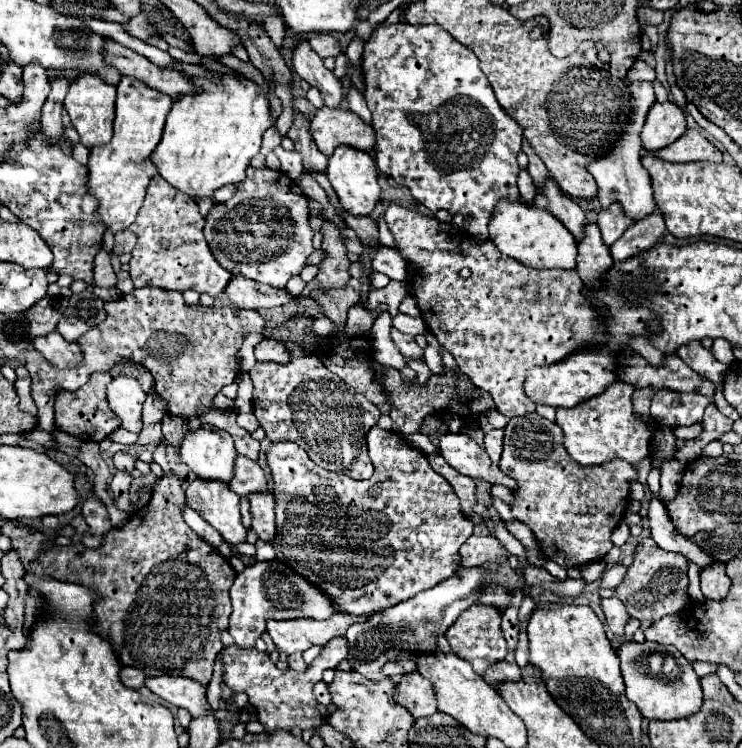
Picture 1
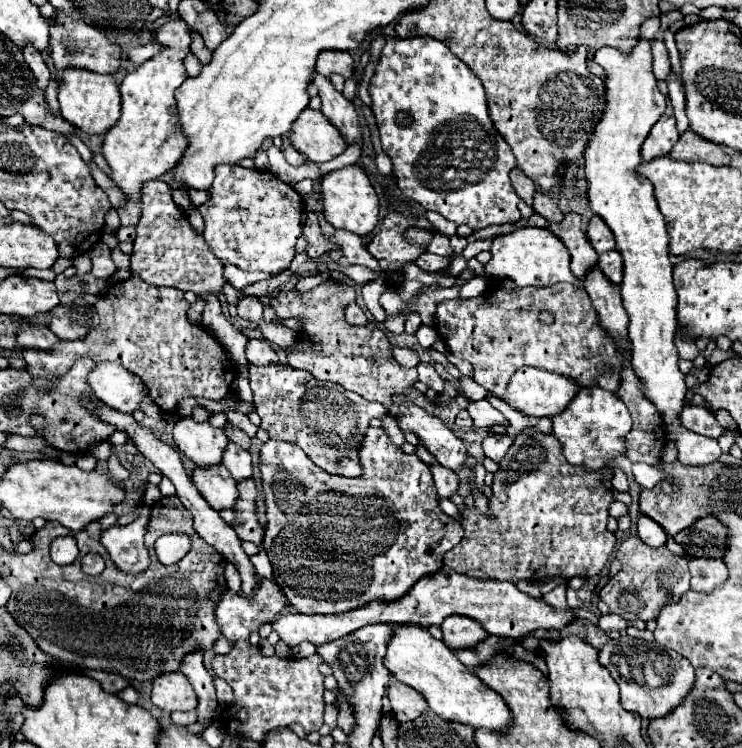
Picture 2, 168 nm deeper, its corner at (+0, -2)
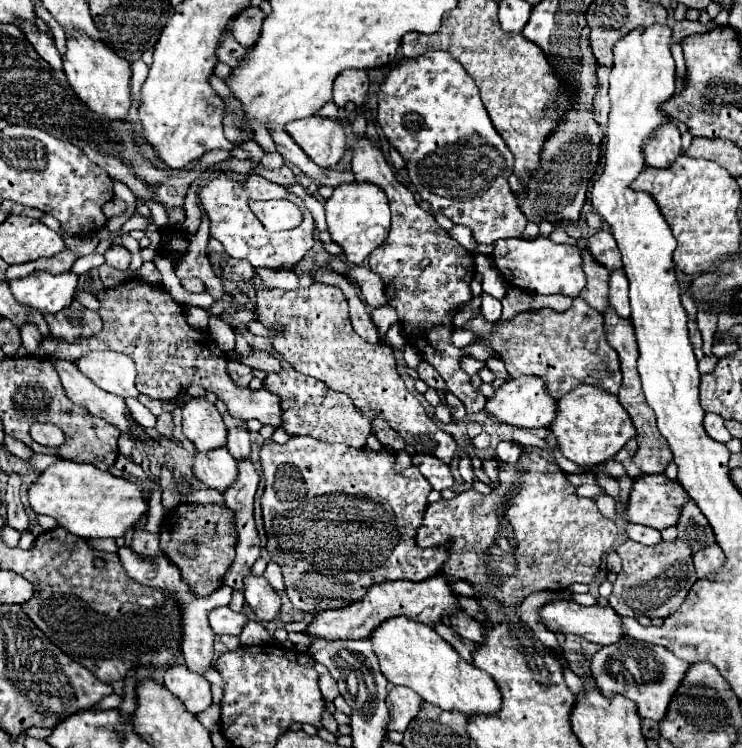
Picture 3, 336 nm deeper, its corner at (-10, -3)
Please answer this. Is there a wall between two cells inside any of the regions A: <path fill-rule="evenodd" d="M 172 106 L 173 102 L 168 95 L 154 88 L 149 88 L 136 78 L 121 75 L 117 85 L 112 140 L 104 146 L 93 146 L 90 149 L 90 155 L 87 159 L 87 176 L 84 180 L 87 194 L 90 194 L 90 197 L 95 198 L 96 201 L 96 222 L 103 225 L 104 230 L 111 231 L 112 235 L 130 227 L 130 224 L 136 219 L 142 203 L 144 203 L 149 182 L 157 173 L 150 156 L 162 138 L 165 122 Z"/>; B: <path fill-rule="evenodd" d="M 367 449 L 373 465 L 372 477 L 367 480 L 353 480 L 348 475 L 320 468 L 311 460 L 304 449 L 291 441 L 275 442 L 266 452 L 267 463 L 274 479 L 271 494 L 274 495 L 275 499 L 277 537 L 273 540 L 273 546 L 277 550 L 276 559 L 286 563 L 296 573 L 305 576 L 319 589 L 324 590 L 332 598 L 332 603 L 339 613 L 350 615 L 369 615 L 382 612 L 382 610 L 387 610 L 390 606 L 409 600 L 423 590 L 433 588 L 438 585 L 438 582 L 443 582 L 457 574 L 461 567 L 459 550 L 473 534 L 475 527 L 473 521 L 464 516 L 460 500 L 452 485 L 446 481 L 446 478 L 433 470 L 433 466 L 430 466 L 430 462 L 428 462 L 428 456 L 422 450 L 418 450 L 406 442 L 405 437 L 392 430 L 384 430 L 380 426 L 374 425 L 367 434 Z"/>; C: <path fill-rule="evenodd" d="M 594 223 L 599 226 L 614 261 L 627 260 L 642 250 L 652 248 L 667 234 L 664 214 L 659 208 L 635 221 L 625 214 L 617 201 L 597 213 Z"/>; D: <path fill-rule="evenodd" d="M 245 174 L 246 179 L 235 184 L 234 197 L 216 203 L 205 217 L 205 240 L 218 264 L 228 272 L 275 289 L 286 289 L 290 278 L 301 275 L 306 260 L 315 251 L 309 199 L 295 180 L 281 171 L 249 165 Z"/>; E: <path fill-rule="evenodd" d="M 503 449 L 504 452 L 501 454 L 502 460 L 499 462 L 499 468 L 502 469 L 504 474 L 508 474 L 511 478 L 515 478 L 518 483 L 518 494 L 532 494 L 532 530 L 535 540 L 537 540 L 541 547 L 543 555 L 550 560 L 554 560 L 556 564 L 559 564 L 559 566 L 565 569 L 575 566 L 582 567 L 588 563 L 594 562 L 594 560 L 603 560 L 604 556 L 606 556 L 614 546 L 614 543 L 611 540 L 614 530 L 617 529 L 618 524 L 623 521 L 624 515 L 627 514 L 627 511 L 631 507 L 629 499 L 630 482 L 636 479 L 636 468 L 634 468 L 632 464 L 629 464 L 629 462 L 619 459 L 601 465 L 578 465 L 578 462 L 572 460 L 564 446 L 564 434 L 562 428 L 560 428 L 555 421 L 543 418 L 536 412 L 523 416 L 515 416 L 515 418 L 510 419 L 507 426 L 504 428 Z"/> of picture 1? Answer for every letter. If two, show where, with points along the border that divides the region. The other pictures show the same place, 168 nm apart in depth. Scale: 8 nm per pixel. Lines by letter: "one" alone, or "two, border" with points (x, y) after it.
A: one
B: one
C: two, border (634, 220), (621, 236), (609, 246)
D: one
E: one

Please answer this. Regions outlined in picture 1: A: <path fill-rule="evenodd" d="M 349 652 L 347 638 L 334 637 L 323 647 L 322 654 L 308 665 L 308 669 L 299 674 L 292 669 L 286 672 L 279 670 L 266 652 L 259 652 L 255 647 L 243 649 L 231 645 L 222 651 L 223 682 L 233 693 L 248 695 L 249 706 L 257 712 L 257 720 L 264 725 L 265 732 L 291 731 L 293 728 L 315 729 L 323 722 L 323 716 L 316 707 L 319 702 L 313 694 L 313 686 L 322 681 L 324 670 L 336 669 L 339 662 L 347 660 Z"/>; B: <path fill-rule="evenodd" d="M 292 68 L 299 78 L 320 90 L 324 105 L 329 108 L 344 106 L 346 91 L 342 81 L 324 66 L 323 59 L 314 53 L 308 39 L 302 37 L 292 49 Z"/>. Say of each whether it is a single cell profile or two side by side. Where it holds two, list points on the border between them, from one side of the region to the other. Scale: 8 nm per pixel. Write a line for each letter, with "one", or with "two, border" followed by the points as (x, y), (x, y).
A: one
B: one

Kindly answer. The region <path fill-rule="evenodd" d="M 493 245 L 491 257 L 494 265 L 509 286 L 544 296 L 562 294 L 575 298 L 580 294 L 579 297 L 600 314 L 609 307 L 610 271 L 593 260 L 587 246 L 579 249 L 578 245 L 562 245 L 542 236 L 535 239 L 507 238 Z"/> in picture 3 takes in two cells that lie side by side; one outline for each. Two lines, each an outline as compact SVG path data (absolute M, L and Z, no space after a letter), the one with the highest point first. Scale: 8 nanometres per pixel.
M536 236L535 239L507 238L498 240L491 257L500 275L511 287L517 287L537 295L562 294L571 298L578 297L586 286L583 260L578 245L562 245L549 237Z
M587 246L580 249L583 260L583 271L586 277L586 286L580 290L580 296L590 304L590 307L603 314L609 307L609 276L610 271L604 265L593 260L592 253Z

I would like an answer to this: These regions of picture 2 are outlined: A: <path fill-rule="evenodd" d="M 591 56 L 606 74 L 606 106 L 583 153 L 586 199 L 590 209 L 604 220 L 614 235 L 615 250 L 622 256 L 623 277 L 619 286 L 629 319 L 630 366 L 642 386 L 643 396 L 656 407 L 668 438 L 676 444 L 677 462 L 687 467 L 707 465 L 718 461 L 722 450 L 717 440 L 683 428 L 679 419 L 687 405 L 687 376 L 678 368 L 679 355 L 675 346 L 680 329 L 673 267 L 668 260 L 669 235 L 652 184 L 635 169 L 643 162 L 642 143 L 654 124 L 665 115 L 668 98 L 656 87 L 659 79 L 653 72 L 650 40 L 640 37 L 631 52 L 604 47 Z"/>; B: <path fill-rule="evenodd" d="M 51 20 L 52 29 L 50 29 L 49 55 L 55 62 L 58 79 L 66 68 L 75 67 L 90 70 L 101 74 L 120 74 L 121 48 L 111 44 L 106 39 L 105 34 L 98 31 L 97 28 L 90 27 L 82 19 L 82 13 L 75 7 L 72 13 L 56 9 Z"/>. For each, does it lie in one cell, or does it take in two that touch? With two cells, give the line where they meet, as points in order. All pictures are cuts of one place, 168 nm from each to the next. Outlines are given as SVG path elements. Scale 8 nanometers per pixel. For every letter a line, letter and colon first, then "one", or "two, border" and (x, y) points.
A: one
B: one

